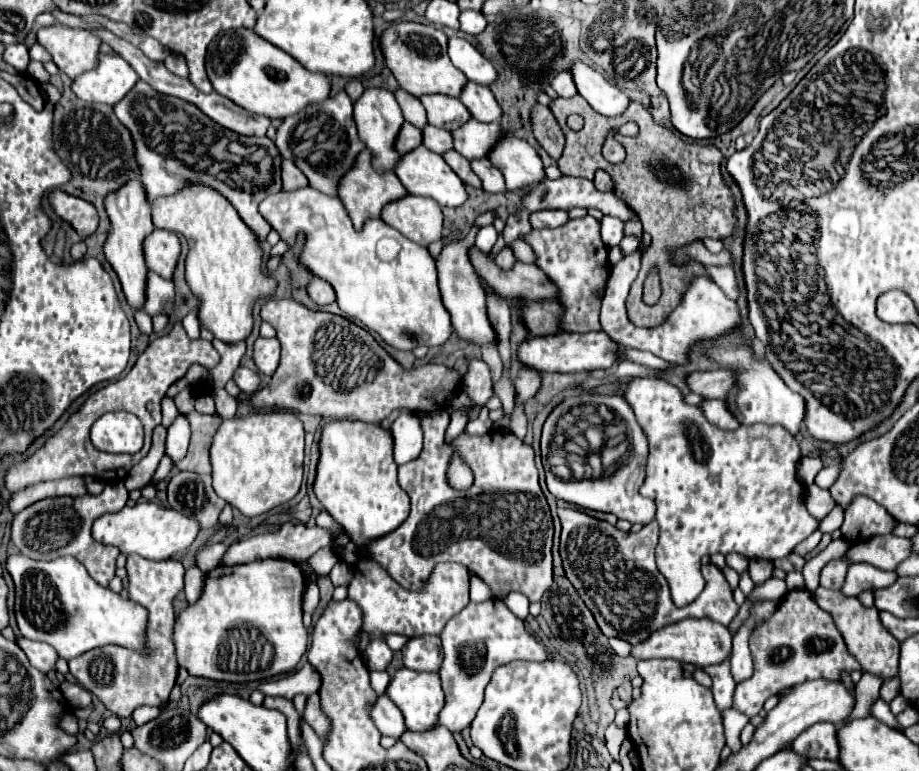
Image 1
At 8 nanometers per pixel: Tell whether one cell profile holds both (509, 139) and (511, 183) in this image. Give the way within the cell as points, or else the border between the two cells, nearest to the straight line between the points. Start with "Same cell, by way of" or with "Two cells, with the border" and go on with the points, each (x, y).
Same cell, by way of (507, 161)

